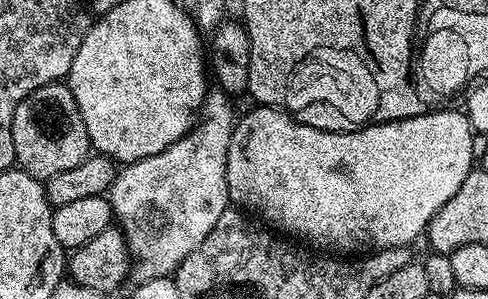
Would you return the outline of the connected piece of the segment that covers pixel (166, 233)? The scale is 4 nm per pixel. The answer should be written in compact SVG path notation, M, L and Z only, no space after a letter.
M216 89L210 95L212 115L205 114L188 134L182 136L174 145L154 153L154 157L142 157L142 161L121 166L116 172L112 188L106 198L112 205L112 214L128 242L128 251L134 260L134 275L137 280L162 279L171 276L180 262L218 225L218 217L229 210L228 182L226 181L226 153L230 149L230 137L234 126L232 115L233 100L223 91Z

